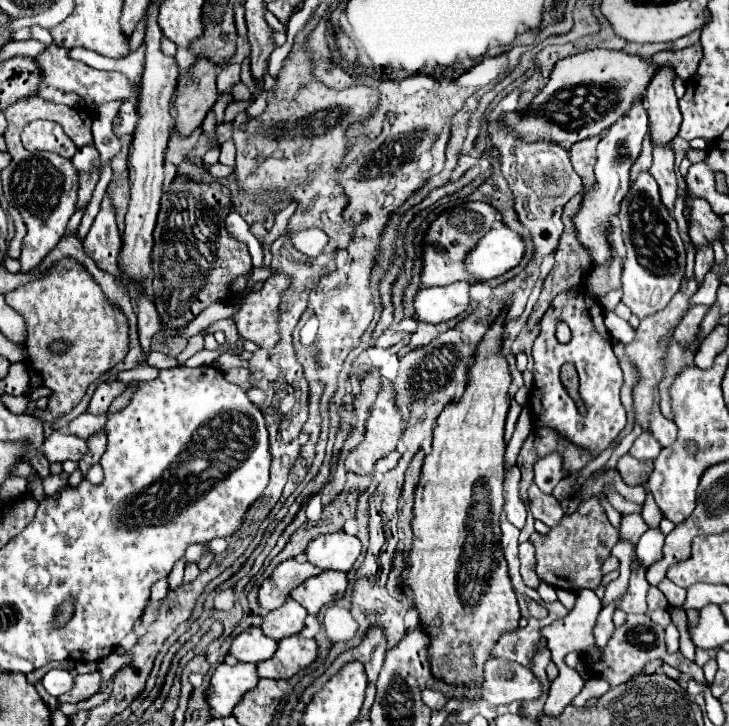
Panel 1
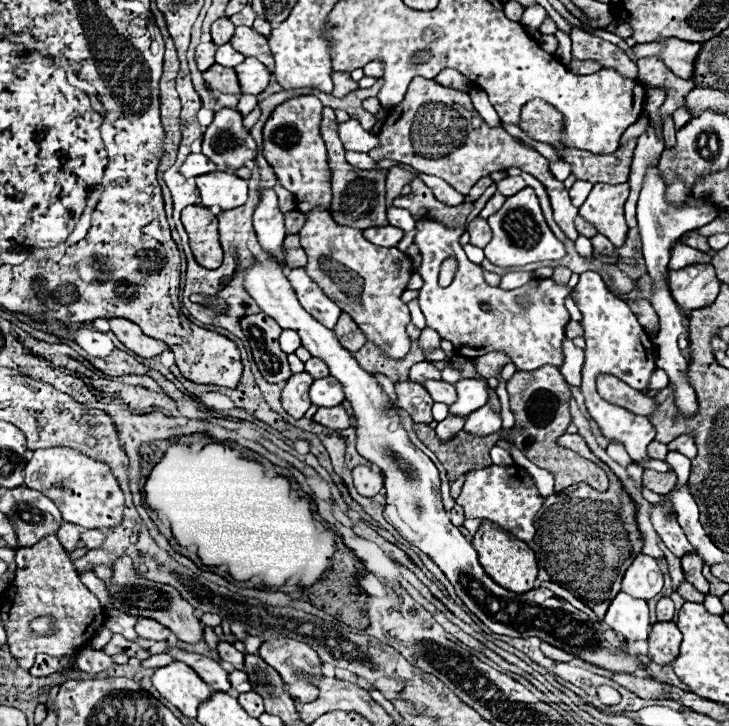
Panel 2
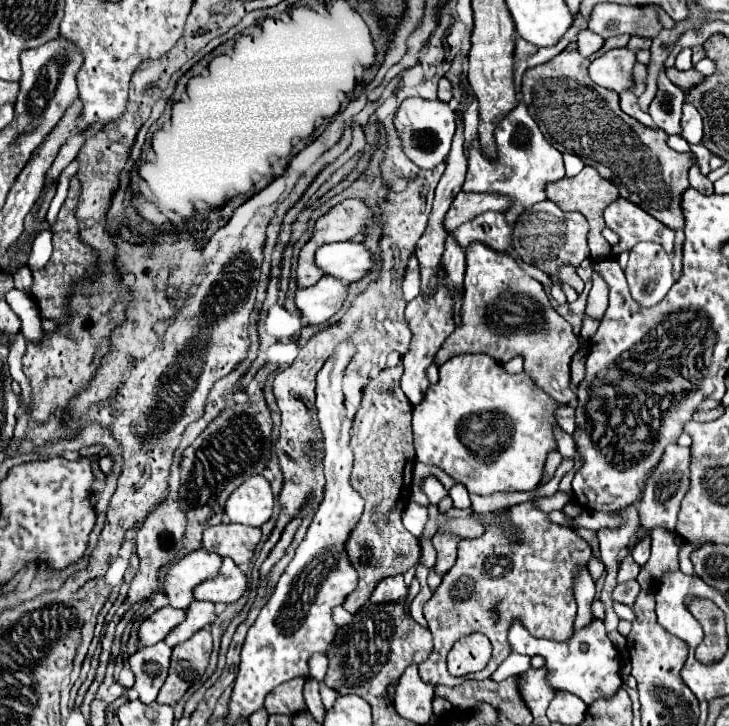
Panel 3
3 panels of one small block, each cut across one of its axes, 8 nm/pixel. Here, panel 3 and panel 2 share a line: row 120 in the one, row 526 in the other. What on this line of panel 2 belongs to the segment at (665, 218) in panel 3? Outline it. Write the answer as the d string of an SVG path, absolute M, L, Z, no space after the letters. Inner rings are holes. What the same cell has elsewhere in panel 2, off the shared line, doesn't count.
M564 434L558 438L558 444L602 466L610 476L610 488L606 492L598 492L588 484L572 484L560 494L544 498L544 506L536 514L538 538L534 538L532 546L538 558L538 568L544 568L538 570L538 580L560 584L576 598L580 598L588 608L592 608L602 620L610 602L620 592L626 568L638 554L642 554L644 538L636 524L636 506L632 498L616 474L598 456L592 454L584 438L580 434Z

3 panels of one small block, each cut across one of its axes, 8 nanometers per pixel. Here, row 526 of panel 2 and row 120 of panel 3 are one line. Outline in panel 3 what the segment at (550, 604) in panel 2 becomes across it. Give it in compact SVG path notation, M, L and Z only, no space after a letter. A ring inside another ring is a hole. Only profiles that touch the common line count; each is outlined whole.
M408 98L396 112L394 118L396 130L402 140L404 152L422 168L434 168L446 160L452 144L452 136L456 132L456 110L452 110L446 102L440 100L424 100L424 98Z

